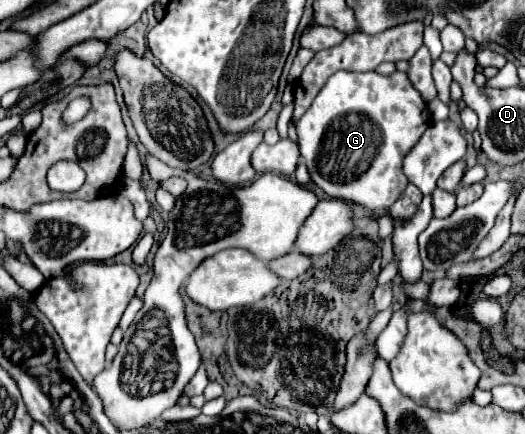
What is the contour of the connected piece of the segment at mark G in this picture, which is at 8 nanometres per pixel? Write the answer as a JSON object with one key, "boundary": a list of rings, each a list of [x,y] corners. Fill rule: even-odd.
{"boundary":[[[338,71],[322,87],[310,109],[296,121],[296,133],[300,155],[304,157],[314,185],[334,199],[356,203],[372,211],[384,211],[404,193],[408,185],[408,179],[402,173],[404,157],[418,143],[428,123],[428,107],[422,95],[412,87],[406,73],[394,71],[392,75],[380,75],[376,71]]]}

